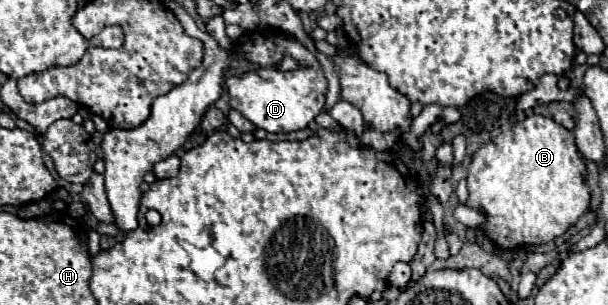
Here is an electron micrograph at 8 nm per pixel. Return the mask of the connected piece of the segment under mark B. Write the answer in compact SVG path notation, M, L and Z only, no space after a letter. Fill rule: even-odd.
M531 115L479 147L471 159L467 181L469 197L465 205L485 215L481 229L501 249L549 243L551 239L563 235L571 225L575 225L575 221L589 209L591 201L591 193L585 183L585 163L575 147L571 131L567 131L563 125L557 125L551 117L543 115Z

